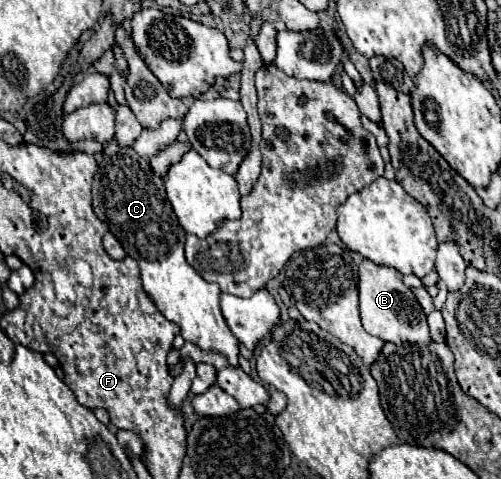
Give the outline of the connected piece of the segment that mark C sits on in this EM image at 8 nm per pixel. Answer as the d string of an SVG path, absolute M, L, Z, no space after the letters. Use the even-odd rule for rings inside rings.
M110 143L104 149L104 159L100 163L100 169L92 183L92 197L94 197L94 209L102 221L108 223L114 237L124 245L124 251L134 257L140 265L142 273L142 285L148 297L154 301L158 311L168 319L174 321L182 337L202 351L216 351L220 353L232 367L238 367L238 339L230 333L222 313L220 313L220 287L216 283L204 281L184 259L184 229L180 227L172 205L166 199L164 181L152 173L152 167L146 159L142 159L132 147L122 147L118 143Z

